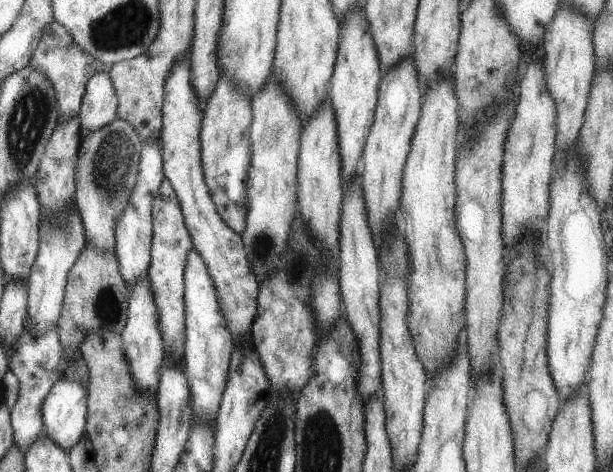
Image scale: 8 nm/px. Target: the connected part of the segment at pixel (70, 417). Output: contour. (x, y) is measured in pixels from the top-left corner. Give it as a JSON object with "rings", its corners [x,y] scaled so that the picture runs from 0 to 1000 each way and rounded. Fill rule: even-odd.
{"rings":[[[111,799],[93,805],[69,854],[70,917],[108,958],[137,919],[142,822]]]}

